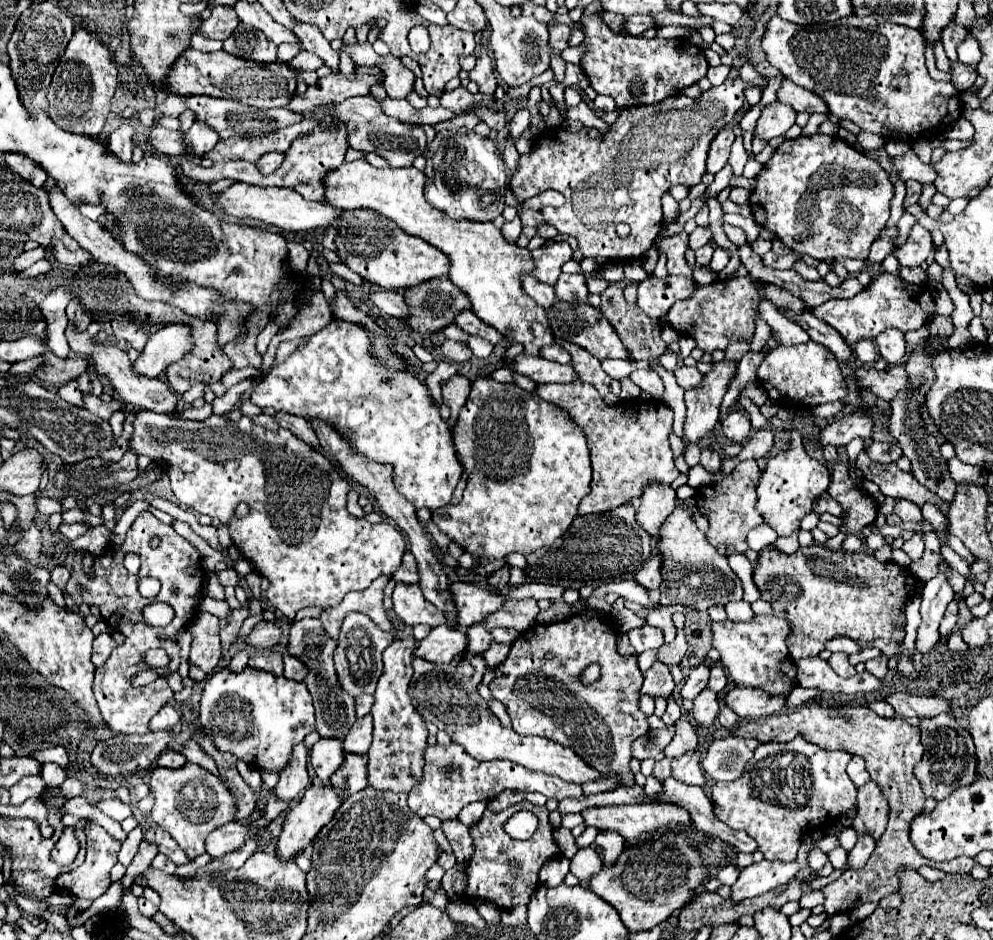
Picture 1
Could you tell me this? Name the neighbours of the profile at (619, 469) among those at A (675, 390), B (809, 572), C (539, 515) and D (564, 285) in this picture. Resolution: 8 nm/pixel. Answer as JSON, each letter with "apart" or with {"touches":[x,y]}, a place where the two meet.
{"A":{"touches":[672,411]},"B":"apart","C":{"touches":[586,441]},"D":"apart"}

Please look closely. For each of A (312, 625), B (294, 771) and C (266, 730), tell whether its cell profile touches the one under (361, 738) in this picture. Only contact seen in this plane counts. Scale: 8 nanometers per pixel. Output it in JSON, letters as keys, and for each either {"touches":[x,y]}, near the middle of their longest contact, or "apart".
{"A":{"touches":[350,728]},"B":"apart","C":"apart"}

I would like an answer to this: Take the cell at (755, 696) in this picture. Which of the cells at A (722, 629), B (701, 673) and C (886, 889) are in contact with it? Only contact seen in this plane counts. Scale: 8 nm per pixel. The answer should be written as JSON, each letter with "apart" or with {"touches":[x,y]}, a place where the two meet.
{"A":{"touches":[761,689]},"B":"apart","C":{"touches":[763,716]}}

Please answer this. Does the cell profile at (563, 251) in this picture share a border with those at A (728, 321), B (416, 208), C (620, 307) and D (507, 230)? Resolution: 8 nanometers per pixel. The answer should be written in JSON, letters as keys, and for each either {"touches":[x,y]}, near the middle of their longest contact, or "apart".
{"A":"apart","B":{"touches":[532,261]},"C":"apart","D":"apart"}

